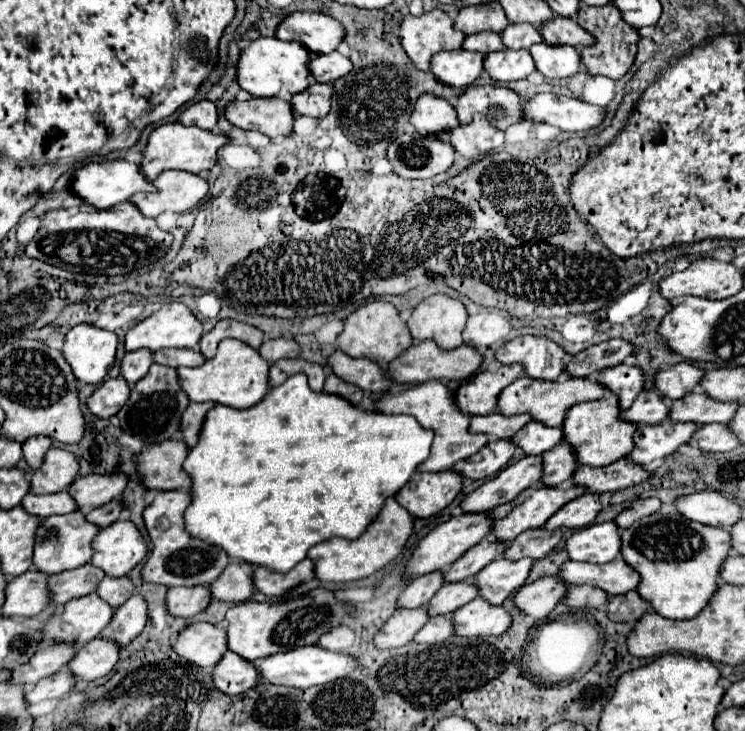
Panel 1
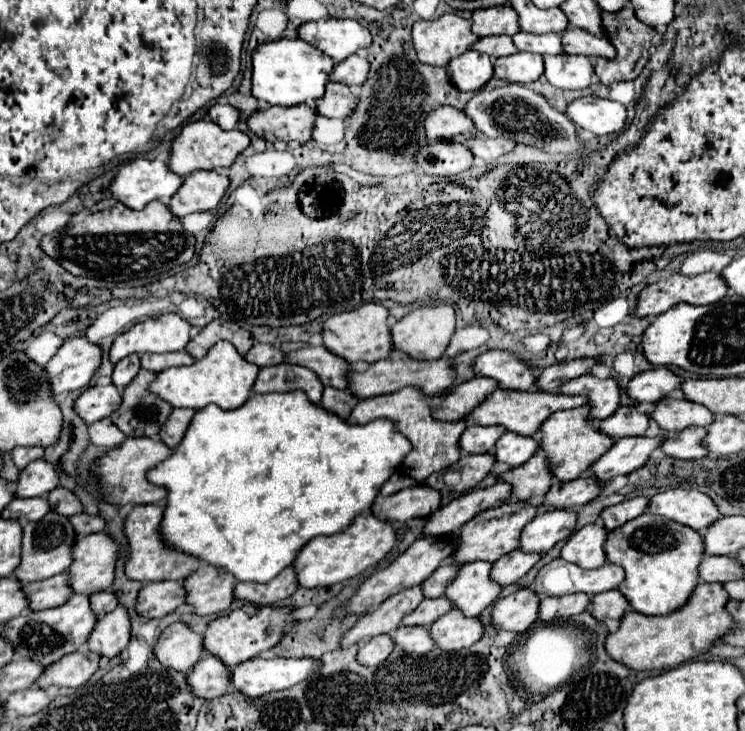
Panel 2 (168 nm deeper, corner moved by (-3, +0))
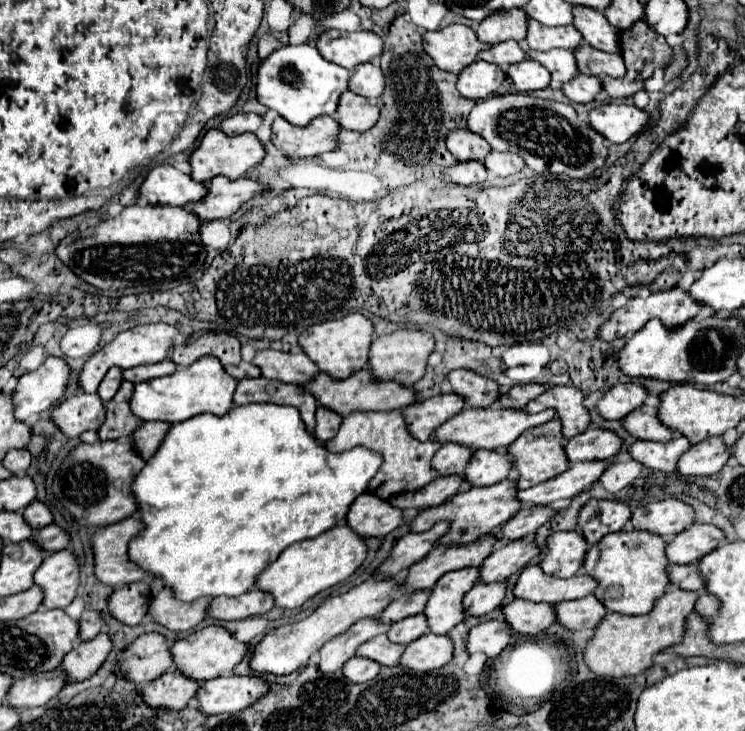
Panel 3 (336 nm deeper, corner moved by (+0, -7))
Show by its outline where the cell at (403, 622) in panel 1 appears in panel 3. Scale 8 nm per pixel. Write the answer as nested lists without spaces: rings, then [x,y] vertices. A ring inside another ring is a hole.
[[[357,656],[355,658],[351,658],[343,668],[341,668],[341,672],[343,672],[343,676],[349,680],[349,682],[355,682],[355,684],[361,684],[361,682],[369,682],[369,680],[373,680],[377,674],[379,674],[379,664],[373,664],[371,660],[357,660]]]

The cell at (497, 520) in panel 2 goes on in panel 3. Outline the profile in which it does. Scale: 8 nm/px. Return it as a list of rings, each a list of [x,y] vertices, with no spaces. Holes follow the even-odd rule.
[[[489,534],[469,546],[433,548],[423,560],[409,566],[409,570],[403,574],[401,588],[405,592],[429,590],[437,582],[437,576],[443,576],[445,572],[449,572],[453,568],[465,568],[465,566],[479,568],[483,564],[485,556],[489,556],[489,550],[493,550],[495,542],[497,542],[497,538],[493,534]]]

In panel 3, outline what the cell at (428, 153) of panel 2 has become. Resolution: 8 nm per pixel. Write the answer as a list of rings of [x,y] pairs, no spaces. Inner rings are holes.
[[[471,160],[471,162],[459,162],[453,168],[445,170],[445,176],[451,176],[453,182],[457,184],[481,184],[487,178],[487,168],[483,162],[479,160]]]

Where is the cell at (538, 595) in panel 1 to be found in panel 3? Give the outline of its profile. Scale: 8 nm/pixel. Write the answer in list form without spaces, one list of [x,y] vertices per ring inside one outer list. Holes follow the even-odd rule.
[[[489,620],[471,628],[467,636],[467,652],[483,652],[489,658],[495,658],[507,644],[511,632],[501,624],[501,620]]]

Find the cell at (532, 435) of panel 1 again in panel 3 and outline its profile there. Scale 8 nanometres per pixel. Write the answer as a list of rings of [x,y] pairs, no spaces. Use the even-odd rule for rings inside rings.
[[[475,450],[465,466],[463,480],[471,486],[489,486],[493,482],[505,480],[509,474],[509,460],[505,460],[503,450]]]

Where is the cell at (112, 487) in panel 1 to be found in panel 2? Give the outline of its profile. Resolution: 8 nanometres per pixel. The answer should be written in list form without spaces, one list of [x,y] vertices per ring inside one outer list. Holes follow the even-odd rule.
[[[56,487],[48,495],[48,501],[50,501],[50,505],[52,505],[52,509],[56,513],[66,515],[66,517],[72,517],[76,513],[82,513],[82,509],[84,509],[82,501],[70,489],[64,489],[64,487]]]

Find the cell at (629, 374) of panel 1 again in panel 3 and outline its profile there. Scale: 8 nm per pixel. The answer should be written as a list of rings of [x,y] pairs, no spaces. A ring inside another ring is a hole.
[[[551,386],[521,410],[533,414],[553,408],[557,412],[557,418],[561,420],[563,426],[561,432],[569,440],[589,428],[589,412],[583,408],[581,402],[583,402],[581,390],[571,386]]]

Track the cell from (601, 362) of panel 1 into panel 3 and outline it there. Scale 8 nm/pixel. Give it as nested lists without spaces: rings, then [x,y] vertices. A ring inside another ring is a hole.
[[[541,384],[513,386],[513,388],[509,388],[507,392],[501,392],[501,396],[499,396],[499,404],[501,404],[503,408],[519,410],[519,408],[523,408],[529,400],[537,398],[543,390],[545,390],[545,386],[541,386]]]

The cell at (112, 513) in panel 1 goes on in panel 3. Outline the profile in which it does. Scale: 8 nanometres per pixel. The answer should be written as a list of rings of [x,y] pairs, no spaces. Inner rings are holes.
[[[49,524],[45,528],[39,528],[35,534],[33,534],[33,540],[45,550],[45,552],[57,552],[57,550],[63,550],[69,546],[69,536],[63,528],[55,526],[55,524]]]

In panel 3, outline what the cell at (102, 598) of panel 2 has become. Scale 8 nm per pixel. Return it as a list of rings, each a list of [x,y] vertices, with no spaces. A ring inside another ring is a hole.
[[[83,610],[81,618],[79,618],[79,640],[93,640],[99,632],[101,632],[103,620],[97,612],[93,610]]]

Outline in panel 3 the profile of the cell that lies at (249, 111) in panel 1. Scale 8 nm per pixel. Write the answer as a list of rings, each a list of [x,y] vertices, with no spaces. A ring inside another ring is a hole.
[[[277,116],[273,122],[271,142],[289,158],[309,158],[337,148],[341,126],[331,116],[321,116],[313,120],[309,128],[297,128],[285,118]]]

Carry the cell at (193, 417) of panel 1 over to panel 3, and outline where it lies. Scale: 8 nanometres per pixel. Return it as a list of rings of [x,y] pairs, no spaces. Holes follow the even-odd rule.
[[[149,422],[149,424],[141,424],[131,440],[133,440],[133,446],[137,450],[137,454],[147,462],[155,450],[159,448],[159,442],[163,440],[163,436],[167,434],[169,430],[169,424],[161,424],[161,422]]]

